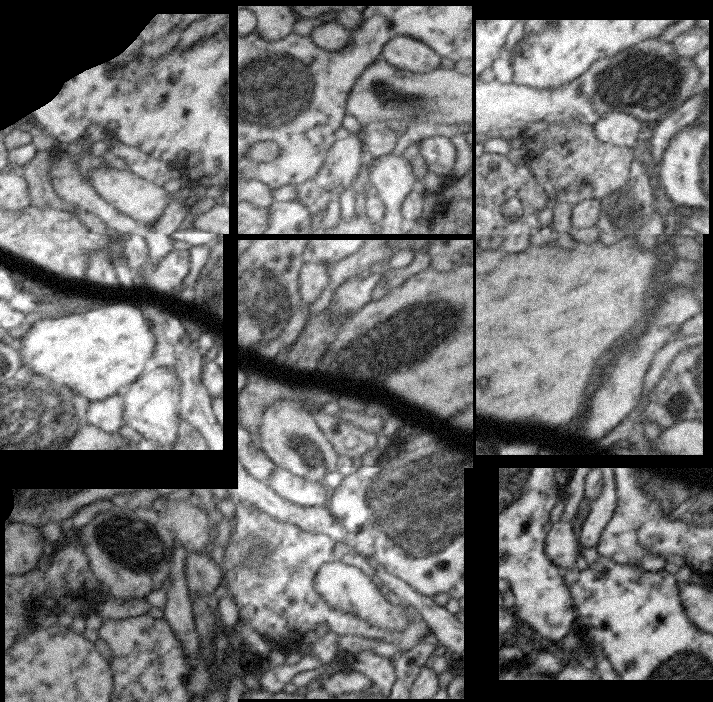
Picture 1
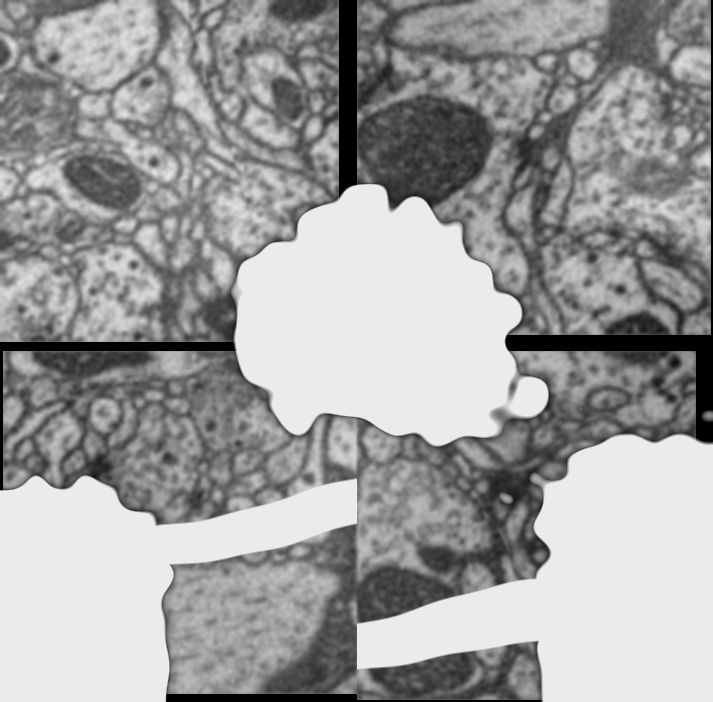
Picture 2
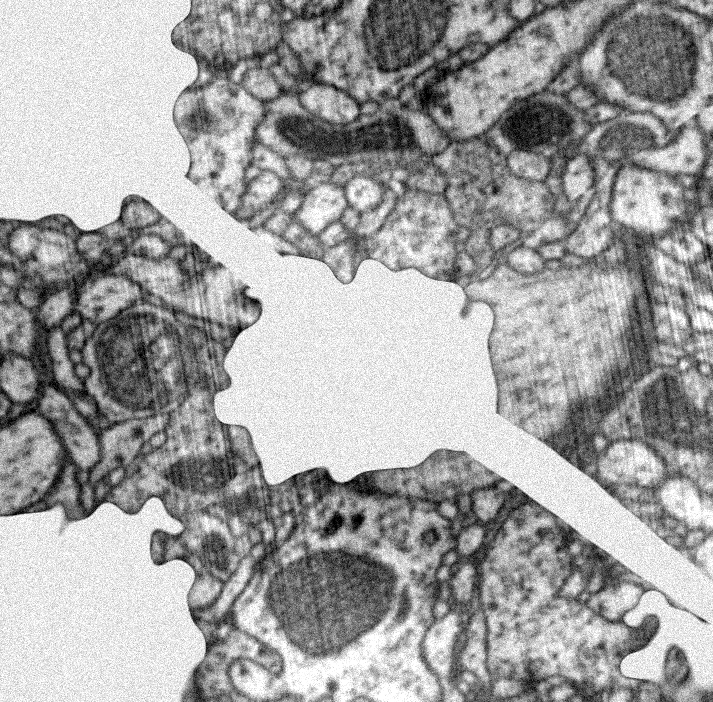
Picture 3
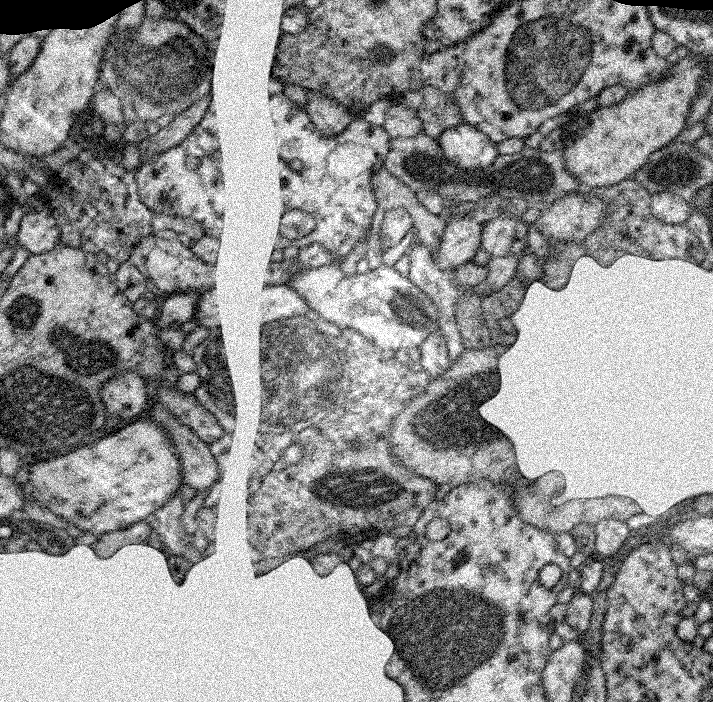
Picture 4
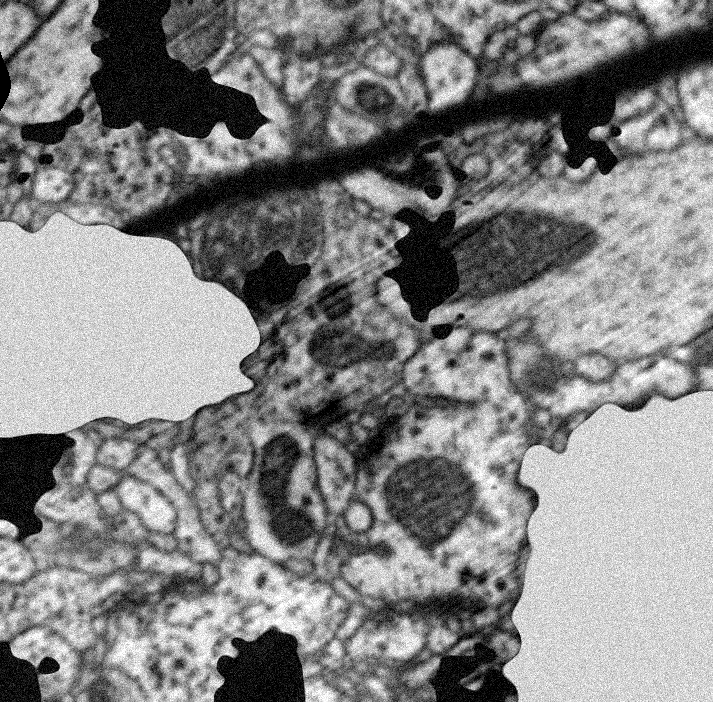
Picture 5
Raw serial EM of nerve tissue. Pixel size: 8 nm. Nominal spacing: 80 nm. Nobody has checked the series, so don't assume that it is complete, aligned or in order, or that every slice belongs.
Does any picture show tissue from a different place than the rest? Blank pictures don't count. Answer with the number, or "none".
none

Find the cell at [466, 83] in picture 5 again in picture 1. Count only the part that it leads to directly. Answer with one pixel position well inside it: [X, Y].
[407, 54]

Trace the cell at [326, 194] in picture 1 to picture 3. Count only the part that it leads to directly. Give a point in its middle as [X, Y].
[267, 186]

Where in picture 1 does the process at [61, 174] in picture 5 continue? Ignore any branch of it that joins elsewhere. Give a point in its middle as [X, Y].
[8, 191]

